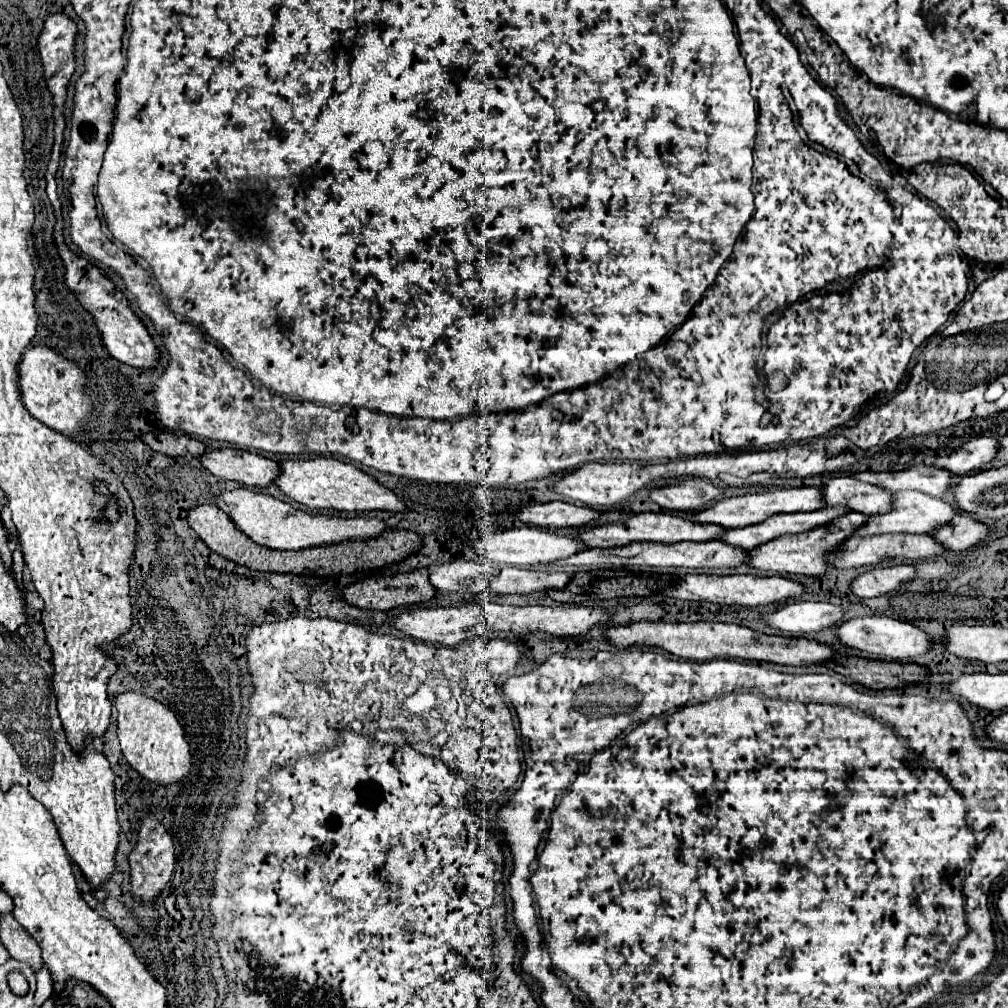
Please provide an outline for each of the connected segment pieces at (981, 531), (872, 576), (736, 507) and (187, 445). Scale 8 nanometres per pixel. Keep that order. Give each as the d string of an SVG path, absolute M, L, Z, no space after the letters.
M959 513L959 517L953 517L949 523L931 533L931 537L949 551L965 551L983 541L987 535L989 527L985 523L973 521L967 513Z
M897 565L897 567L879 567L857 575L851 581L851 591L857 597L879 597L895 591L905 581L911 581L915 575L913 565Z
M801 487L801 489L775 489L775 491L765 491L765 493L755 493L755 495L743 495L743 497L729 497L721 499L715 505L697 511L695 515L689 515L689 521L695 523L713 523L721 525L725 529L737 529L737 527L747 527L765 521L771 515L779 513L797 513L797 511L813 511L821 509L821 493L817 487Z
M145 433L141 435L141 441L149 445L153 451L163 455L193 455L199 457L201 451L205 451L203 443L189 437L189 435L175 435L175 433Z

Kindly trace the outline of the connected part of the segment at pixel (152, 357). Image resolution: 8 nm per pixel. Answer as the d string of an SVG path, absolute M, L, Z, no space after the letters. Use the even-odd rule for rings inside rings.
M63 217L57 219L55 229L53 229L53 237L55 237L59 257L63 259L63 265L65 265L65 285L71 293L77 295L83 309L87 309L91 313L93 325L97 327L97 331L101 335L101 343L107 349L107 353L113 359L127 363L131 367L153 367L159 357L157 357L157 347L155 347L151 335L147 333L147 329L139 321L139 317L129 309L129 303L123 297L123 293L117 291L115 285L109 279L105 279L97 267L91 267L91 271L89 271L89 261L75 255L65 245L65 241L63 241Z

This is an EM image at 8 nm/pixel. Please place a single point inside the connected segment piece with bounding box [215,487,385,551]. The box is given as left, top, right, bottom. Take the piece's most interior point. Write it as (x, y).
(269, 522)

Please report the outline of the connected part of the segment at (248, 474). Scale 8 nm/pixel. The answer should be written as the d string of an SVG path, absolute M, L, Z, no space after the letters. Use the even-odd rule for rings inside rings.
M213 449L203 453L201 465L219 479L231 479L249 487L271 485L277 477L277 461L243 449Z

